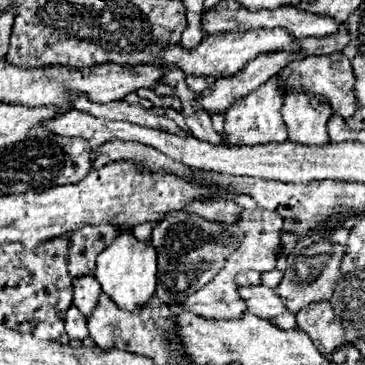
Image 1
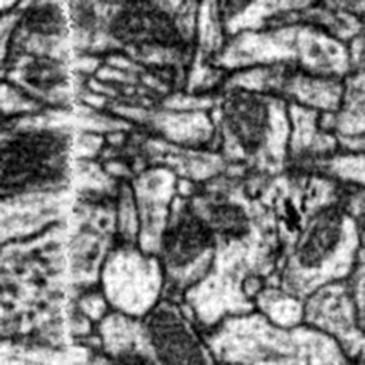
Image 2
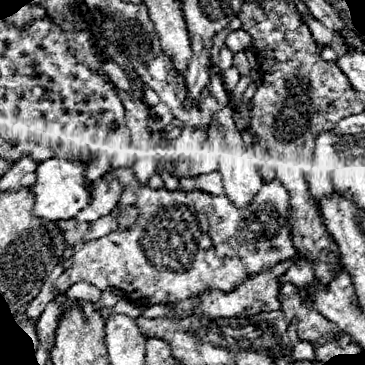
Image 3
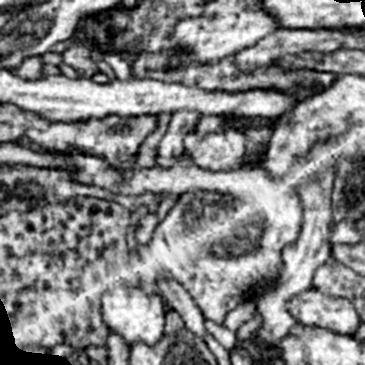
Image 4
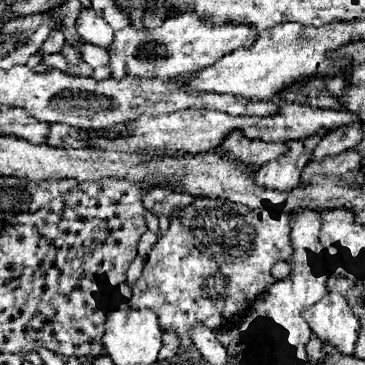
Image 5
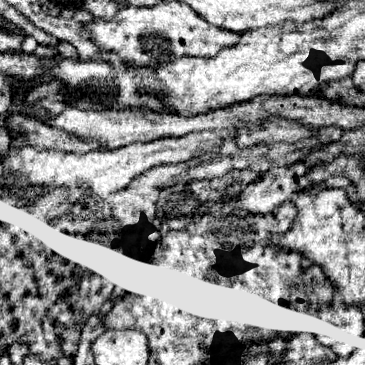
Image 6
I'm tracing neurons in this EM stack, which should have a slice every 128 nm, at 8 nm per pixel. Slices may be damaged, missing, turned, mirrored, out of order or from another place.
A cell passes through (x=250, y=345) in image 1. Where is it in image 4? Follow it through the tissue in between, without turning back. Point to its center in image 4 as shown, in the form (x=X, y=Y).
(x=320, y=359)

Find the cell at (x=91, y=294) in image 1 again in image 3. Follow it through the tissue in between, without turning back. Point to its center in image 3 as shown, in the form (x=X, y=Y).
(x=21, y=176)

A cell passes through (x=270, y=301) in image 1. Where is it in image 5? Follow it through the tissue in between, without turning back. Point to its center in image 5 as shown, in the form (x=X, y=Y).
(x=333, y=322)

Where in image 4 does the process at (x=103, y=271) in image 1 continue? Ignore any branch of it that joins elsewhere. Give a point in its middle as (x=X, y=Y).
(x=137, y=318)

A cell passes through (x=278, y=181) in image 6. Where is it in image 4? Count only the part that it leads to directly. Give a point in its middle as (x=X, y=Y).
(x=352, y=98)

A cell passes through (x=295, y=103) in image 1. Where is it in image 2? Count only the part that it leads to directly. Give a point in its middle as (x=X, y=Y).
(x=306, y=139)

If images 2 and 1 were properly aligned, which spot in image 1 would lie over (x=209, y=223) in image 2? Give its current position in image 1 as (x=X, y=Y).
(x=207, y=227)

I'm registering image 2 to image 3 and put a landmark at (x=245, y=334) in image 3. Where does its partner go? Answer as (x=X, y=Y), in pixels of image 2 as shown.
(x=341, y=195)

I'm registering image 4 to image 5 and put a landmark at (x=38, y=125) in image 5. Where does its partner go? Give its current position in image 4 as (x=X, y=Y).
(x=35, y=120)

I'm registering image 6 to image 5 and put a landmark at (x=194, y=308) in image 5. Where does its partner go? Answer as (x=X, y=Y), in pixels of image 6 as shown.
(x=184, y=324)

